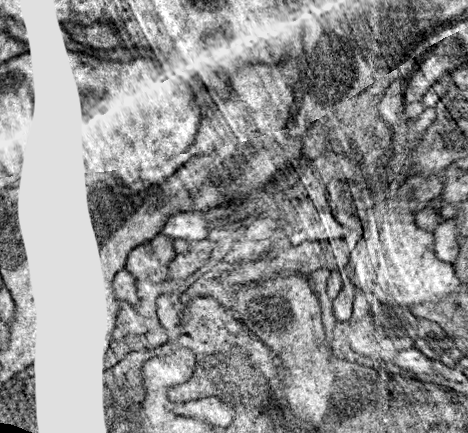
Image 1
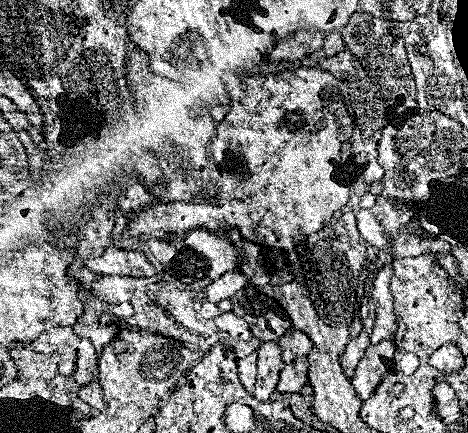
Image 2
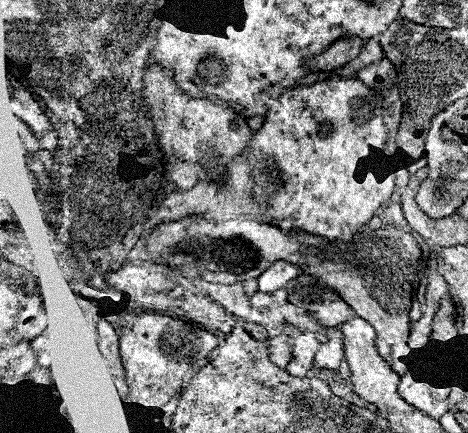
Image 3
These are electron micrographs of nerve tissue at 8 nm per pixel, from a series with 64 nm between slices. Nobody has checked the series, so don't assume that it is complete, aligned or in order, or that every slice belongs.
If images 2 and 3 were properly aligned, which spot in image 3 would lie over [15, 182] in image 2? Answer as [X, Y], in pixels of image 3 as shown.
[2, 211]

